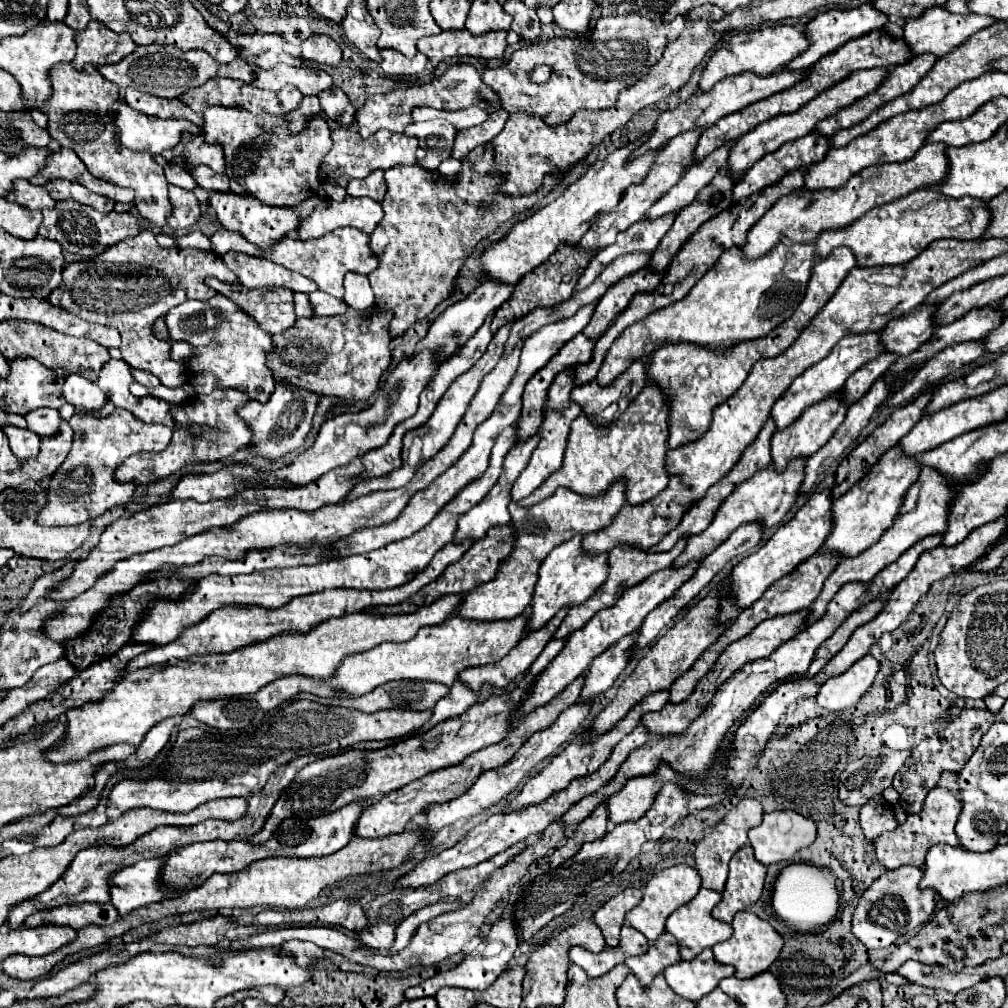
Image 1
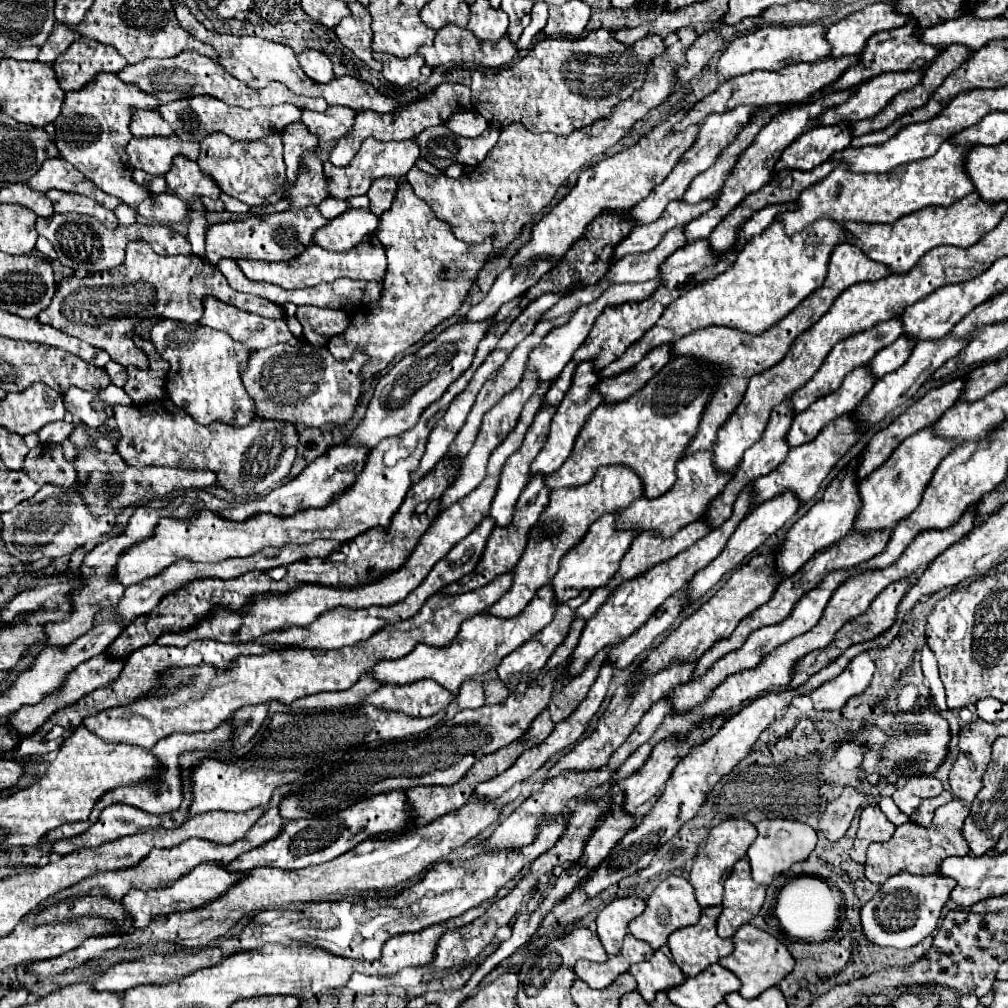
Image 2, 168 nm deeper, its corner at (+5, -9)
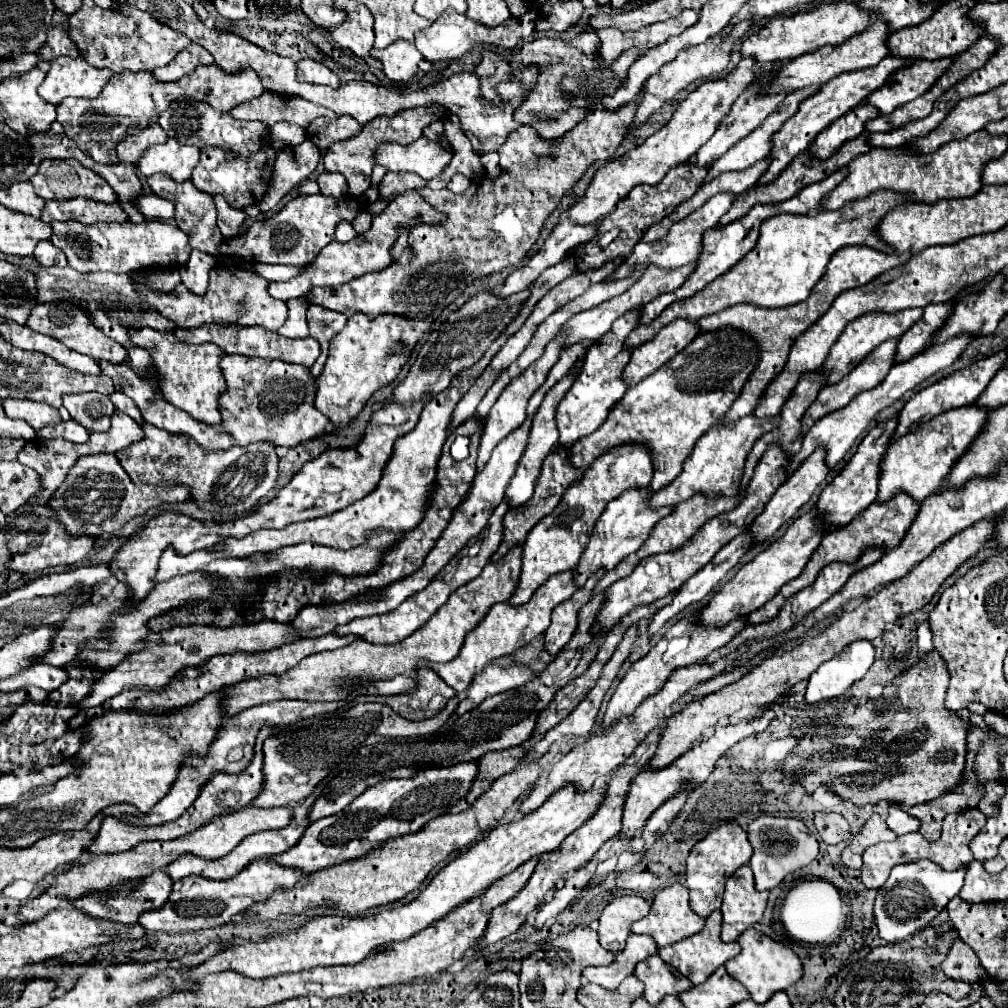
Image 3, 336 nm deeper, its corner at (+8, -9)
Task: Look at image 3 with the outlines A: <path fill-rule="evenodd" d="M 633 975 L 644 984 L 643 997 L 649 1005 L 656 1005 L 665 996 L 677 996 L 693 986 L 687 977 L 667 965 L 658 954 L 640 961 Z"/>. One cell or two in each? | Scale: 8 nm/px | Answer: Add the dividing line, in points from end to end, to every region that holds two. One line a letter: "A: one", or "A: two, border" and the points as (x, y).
A: one

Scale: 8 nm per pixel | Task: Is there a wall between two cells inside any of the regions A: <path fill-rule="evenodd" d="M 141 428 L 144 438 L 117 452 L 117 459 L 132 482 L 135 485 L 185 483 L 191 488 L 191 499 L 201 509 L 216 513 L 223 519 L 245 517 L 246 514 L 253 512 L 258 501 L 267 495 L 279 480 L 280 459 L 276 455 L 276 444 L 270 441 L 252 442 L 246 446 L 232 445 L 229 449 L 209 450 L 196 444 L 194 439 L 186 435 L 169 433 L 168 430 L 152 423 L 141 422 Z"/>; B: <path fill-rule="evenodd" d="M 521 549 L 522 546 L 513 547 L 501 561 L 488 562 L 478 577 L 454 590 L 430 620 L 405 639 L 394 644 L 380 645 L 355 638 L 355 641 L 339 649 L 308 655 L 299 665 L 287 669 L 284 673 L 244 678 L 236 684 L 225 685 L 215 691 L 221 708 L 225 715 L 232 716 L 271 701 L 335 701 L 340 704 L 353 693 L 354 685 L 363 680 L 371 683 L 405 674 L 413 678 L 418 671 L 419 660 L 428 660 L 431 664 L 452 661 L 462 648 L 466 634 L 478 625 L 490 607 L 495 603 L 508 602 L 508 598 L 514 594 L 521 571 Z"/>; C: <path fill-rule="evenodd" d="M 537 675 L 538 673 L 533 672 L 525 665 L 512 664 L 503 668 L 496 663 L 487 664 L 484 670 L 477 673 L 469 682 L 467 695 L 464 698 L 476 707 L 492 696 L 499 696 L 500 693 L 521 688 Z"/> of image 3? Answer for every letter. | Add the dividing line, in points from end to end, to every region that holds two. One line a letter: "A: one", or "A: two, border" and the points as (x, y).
A: one
B: one
C: one

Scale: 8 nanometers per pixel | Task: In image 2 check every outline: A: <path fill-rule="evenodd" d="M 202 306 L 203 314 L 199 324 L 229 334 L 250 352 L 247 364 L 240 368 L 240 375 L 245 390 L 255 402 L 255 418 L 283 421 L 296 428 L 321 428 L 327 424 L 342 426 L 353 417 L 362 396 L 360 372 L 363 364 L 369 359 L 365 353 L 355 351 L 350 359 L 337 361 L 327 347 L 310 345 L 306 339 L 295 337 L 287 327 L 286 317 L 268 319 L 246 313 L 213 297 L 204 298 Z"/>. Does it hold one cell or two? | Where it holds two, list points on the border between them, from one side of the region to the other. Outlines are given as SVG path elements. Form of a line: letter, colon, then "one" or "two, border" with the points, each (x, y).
A: two, border (300, 338), (298, 344), (292, 345), (276, 342), (265, 348), (258, 348), (250, 352)

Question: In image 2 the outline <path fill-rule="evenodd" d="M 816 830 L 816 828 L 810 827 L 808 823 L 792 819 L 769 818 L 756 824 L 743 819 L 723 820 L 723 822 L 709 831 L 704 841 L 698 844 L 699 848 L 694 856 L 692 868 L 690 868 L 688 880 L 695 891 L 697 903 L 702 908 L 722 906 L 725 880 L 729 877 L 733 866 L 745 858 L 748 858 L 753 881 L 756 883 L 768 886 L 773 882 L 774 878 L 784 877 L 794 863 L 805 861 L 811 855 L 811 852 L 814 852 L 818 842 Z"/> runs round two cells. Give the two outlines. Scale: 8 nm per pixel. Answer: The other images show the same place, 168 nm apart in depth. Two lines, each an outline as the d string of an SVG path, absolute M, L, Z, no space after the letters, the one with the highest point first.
M769 818L759 821L755 827L758 834L755 842L749 847L746 858L750 864L753 881L765 886L770 885L774 878L784 877L794 863L808 859L818 842L817 829L798 820Z
M726 819L712 828L704 841L698 845L692 868L688 875L689 883L695 891L697 903L702 908L722 906L724 884L733 866L747 856L749 847L755 842L758 831L754 823L743 819Z

